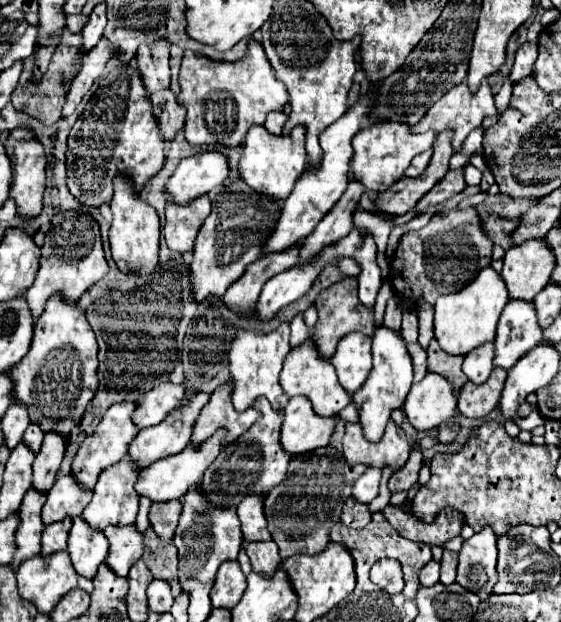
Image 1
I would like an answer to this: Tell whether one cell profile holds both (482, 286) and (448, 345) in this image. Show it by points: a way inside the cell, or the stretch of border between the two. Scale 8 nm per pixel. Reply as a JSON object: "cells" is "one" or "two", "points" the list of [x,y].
{"cells":"one","points":[[479,308]]}

